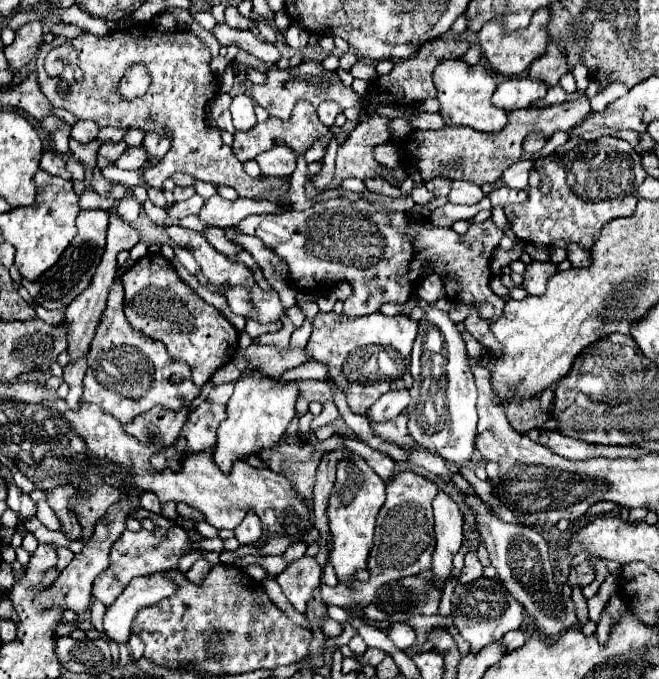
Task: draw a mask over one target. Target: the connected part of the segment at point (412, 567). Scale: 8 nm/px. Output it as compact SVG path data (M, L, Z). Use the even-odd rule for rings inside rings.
M399 472L393 482L387 486L387 500L377 516L377 528L375 528L375 544L373 544L373 550L369 554L369 572L371 572L371 578L369 582L353 582L353 588L349 586L343 586L343 584L337 584L335 588L331 586L321 586L321 596L327 604L333 604L333 606L341 606L341 608L347 608L347 610L357 610L359 606L365 608L373 596L375 596L375 590L387 582L395 582L395 580L401 580L401 578L407 578L407 576L415 576L419 572L425 572L425 570L431 570L431 552L435 548L435 536L433 536L433 508L431 508L431 502L433 498L437 496L437 486L429 480L425 480L423 476L417 476L415 472Z

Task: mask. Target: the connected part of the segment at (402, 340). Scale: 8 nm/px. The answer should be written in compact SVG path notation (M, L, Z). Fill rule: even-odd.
M319 312L313 318L313 334L307 344L307 354L313 360L329 368L329 380L333 380L347 396L351 412L365 414L367 408L385 392L391 390L409 390L411 388L411 346L417 336L417 322L409 316L383 316L381 312L369 316L345 316L335 312ZM371 364L375 376L365 380L365 370L369 372Z

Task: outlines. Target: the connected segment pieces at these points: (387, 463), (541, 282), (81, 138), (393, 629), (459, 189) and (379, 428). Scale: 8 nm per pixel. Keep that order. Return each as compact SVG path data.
M345 438L345 444L347 444L347 448L349 448L351 452L355 452L355 454L359 454L363 460L367 460L367 464L369 464L385 482L391 480L393 468L395 468L395 460L393 460L391 456L381 454L379 450L367 446L365 442L361 442L361 440L357 440L357 438Z
M533 260L531 264L525 266L525 274L523 274L523 288L529 294L535 296L543 296L545 288L547 288L547 280L551 274L557 272L557 266L553 262L537 262Z
M77 122L75 126L73 126L73 130L71 130L73 134L73 138L77 140L77 142L91 142L91 140L95 140L97 138L97 134L99 134L99 126L97 124L91 124L91 122Z
M393 623L385 633L399 649L404 651L415 644L415 631L406 623Z
M451 182L451 192L447 200L451 204L477 204L483 198L483 190L477 184L467 182Z
M401 414L397 416L395 420L389 420L389 422L383 422L383 424L371 424L371 430L375 436L383 438L383 440L389 440L389 442L399 442L401 438L405 438L409 432L407 432L407 414Z

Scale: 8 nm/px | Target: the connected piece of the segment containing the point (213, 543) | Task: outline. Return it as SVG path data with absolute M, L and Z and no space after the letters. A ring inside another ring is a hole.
M203 538L201 542L193 542L191 550L215 550L215 552L223 552L223 540L221 538Z

